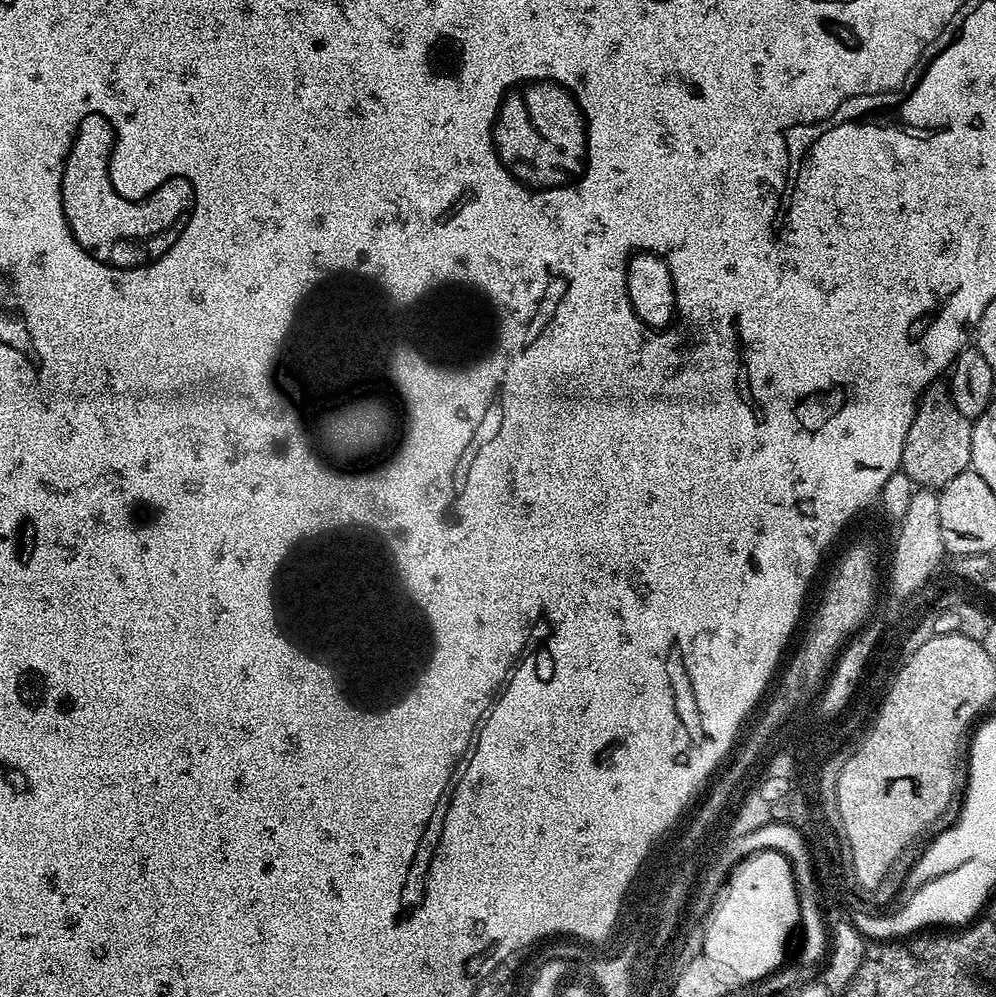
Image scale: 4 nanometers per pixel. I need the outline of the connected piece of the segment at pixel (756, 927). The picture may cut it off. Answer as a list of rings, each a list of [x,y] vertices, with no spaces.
[[[755,852],[727,873],[724,887],[728,889],[725,900],[720,909],[716,909],[712,926],[708,929],[708,953],[743,976],[758,976],[769,968],[779,969],[785,963],[784,947],[788,944],[788,935],[797,931],[800,922],[800,895],[796,893],[796,879],[792,877],[790,861],[780,852]]]

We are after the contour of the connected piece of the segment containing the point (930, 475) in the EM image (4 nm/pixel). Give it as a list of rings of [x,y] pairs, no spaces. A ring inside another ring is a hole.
[[[937,382],[924,389],[920,402],[916,405],[916,413],[910,430],[906,434],[906,442],[902,446],[902,458],[900,459],[901,469],[912,479],[913,485],[939,490],[946,482],[950,482],[950,478],[958,478],[958,474],[969,471],[972,462],[970,450],[972,425],[973,421],[958,414],[958,406],[954,406],[954,398],[950,394],[947,383]]]

